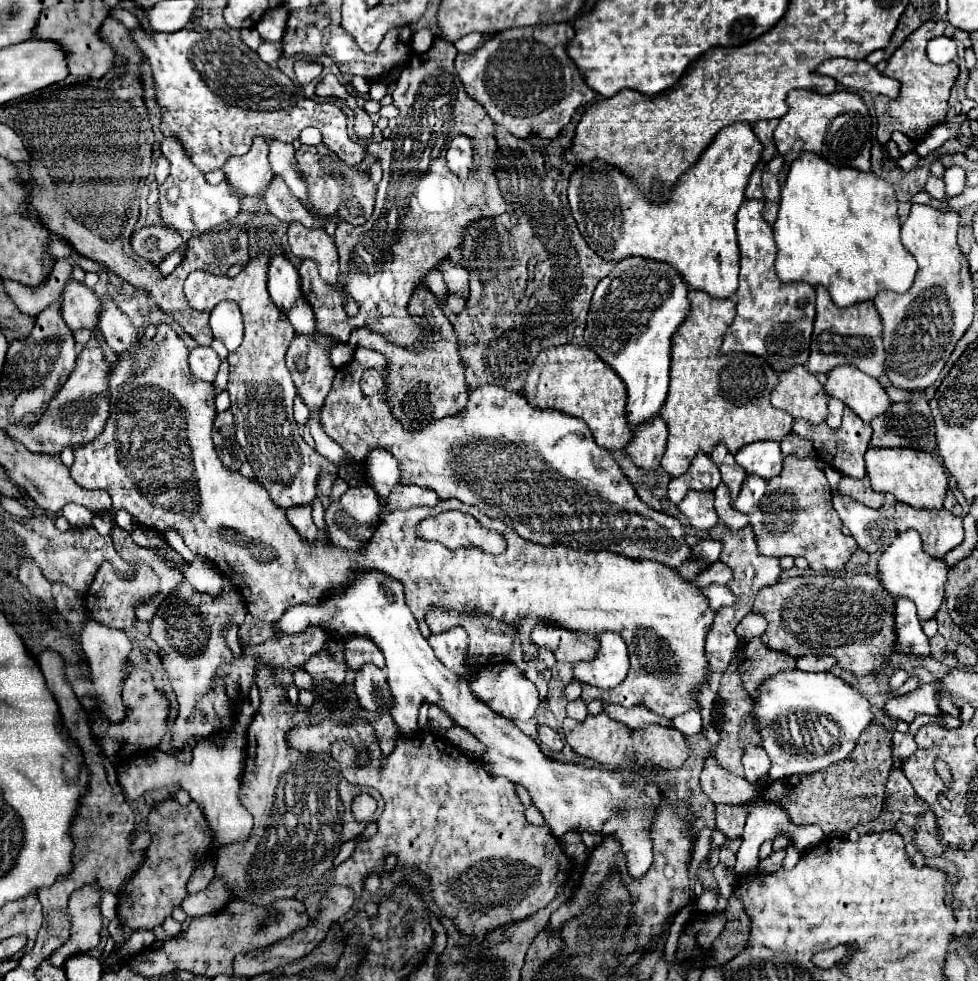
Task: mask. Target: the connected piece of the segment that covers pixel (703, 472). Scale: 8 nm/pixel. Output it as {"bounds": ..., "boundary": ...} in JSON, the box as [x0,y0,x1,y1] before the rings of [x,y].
{"bounds":[669,454,721,504],"boundary":[[[695,454],[689,470],[679,478],[671,478],[669,498],[673,504],[679,504],[685,498],[687,490],[713,492],[719,484],[721,484],[719,468],[711,462],[707,454]]]}

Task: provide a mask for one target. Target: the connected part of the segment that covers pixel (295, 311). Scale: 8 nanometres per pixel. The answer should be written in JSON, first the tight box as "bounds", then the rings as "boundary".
{"bounds":[287,296,315,336],"boundary":[[[303,296],[295,302],[295,306],[287,314],[287,318],[297,334],[307,334],[307,336],[315,334],[315,316],[313,316],[313,310]]]}

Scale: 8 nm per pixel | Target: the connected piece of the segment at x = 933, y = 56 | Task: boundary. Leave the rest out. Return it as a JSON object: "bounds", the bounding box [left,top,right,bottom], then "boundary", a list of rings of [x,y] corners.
{"bounds":[927,36,957,64],"boundary":[[[939,36],[927,44],[927,58],[935,64],[947,64],[955,60],[955,56],[957,56],[957,44],[953,38]]]}

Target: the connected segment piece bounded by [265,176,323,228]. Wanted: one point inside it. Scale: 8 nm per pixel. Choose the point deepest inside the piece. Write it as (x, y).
(280, 202)

